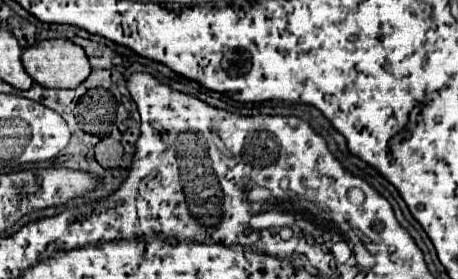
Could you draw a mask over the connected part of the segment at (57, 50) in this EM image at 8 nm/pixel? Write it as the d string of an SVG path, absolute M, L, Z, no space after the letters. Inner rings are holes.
M44 40L44 42L38 42L36 46L30 46L30 48L24 50L22 64L24 64L26 72L32 76L34 82L38 82L44 88L60 88L60 90L80 86L92 72L86 52L70 40Z

